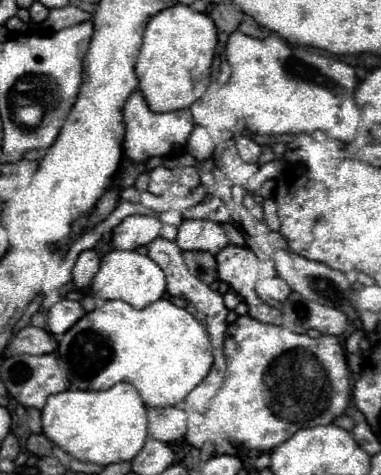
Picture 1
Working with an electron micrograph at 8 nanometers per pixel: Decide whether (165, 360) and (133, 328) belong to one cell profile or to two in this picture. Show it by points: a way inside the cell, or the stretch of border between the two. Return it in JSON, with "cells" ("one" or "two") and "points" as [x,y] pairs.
{"cells":"one","points":[[169,356],[139,346]]}

